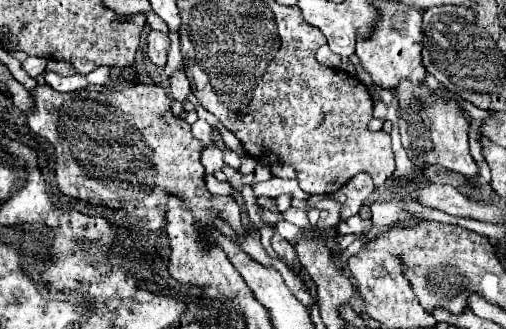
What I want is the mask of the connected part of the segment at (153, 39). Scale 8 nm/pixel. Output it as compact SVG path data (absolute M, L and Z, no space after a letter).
M150 30L146 40L148 40L148 58L150 58L150 62L162 68L166 64L166 56L168 56L168 48L170 48L170 38L164 32Z

